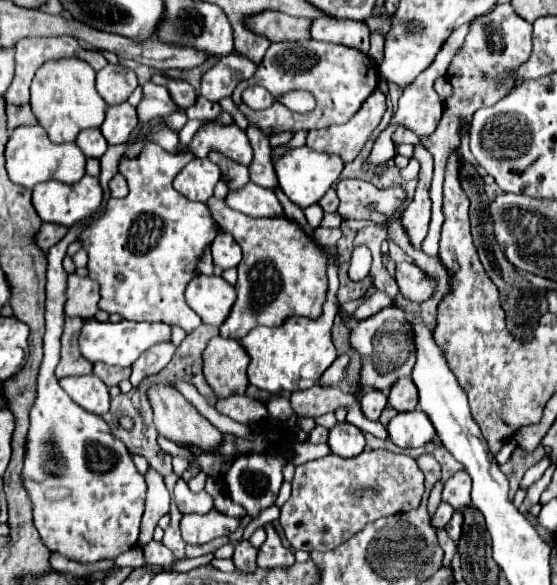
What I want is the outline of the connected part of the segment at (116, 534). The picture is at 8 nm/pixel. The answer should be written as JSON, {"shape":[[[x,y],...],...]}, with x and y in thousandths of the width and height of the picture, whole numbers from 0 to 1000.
{"shape":[[[144,381],[126,388],[122,402],[86,429],[86,463],[83,463],[83,573],[79,573],[79,614],[72,624],[68,651],[65,651],[65,685],[54,699],[54,733],[47,750],[47,788],[39,802],[39,829],[47,829],[47,843],[61,874],[61,897],[75,918],[75,928],[115,952],[140,962],[165,962],[190,952],[212,952],[223,942],[237,938],[248,928],[251,887],[259,877],[262,853],[262,822],[259,812],[248,809],[233,774],[226,774],[226,761],[212,754],[190,720],[180,709],[169,709],[144,692],[136,692],[122,672],[104,658],[97,644],[97,631],[108,617],[108,576],[111,576],[111,549],[118,542],[118,474],[122,467],[111,460],[111,443],[118,436],[118,422],[140,405]]]}

